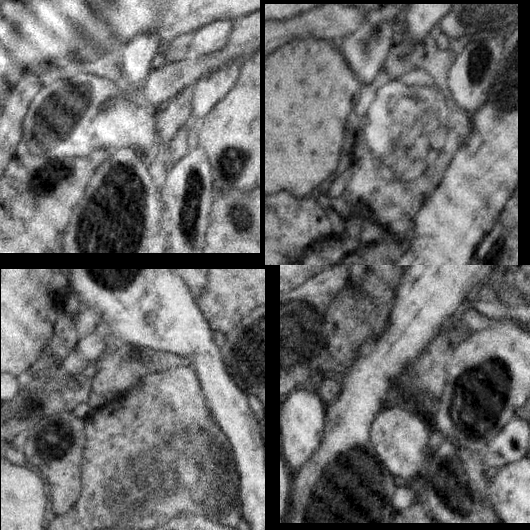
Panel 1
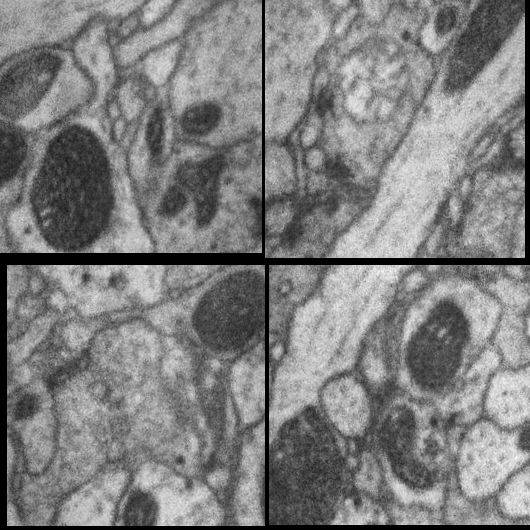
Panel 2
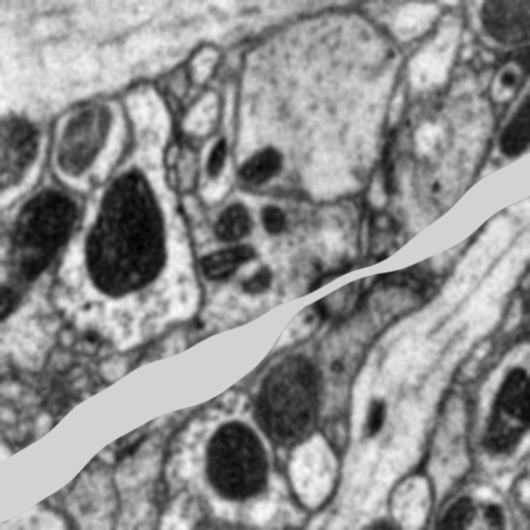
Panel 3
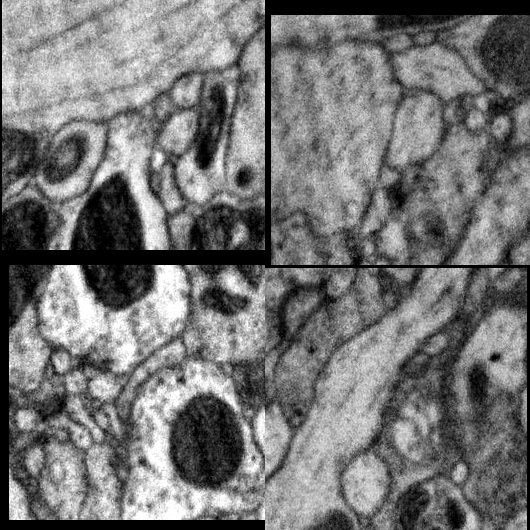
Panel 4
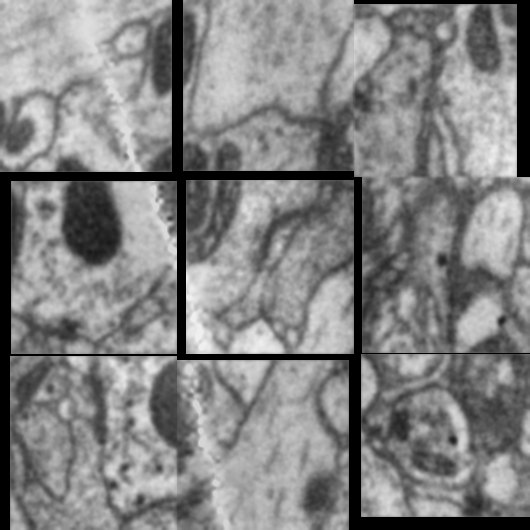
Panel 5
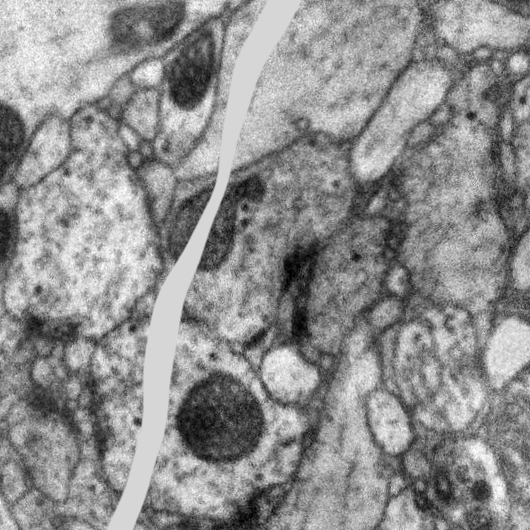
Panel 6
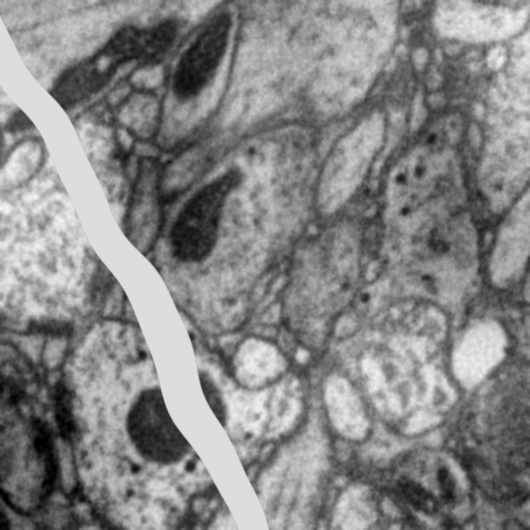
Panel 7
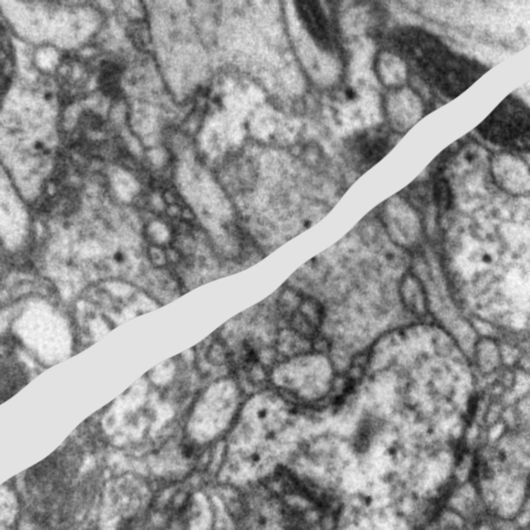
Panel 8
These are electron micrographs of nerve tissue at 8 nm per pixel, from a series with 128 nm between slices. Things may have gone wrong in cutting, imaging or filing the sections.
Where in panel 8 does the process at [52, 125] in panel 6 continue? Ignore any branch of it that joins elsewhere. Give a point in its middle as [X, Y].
[511, 175]

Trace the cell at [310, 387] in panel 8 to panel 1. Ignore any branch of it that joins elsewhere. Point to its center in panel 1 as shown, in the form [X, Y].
[301, 425]

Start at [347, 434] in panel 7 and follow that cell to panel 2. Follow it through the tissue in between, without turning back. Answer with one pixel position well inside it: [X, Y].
[350, 409]

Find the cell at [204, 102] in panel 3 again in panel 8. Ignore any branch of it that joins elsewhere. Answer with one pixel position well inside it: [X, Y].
[404, 110]

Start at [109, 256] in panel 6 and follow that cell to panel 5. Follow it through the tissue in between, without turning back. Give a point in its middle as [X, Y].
[90, 251]

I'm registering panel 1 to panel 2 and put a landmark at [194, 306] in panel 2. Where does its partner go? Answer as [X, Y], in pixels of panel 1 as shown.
[221, 345]

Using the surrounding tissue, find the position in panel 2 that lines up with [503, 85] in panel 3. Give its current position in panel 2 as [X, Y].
[437, 29]

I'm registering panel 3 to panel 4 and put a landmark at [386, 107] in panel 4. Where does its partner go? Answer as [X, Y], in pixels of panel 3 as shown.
[387, 61]

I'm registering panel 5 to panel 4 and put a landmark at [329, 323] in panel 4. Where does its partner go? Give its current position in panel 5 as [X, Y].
[319, 247]

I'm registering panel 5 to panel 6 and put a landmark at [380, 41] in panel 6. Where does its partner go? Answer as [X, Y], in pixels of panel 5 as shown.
[329, 0]

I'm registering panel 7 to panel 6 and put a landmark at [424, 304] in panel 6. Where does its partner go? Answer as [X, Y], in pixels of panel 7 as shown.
[400, 306]

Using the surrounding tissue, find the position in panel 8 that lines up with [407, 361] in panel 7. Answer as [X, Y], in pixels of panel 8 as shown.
[147, 385]

